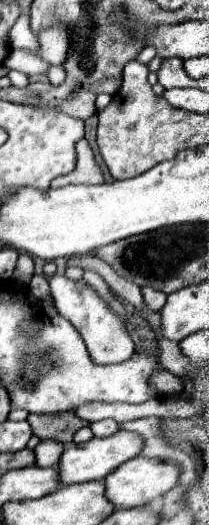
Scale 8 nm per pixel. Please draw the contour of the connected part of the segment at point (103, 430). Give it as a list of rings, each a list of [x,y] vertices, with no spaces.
[[[100,420],[100,422],[94,422],[90,424],[92,432],[96,438],[104,438],[104,436],[112,436],[118,432],[118,422],[114,420]]]

